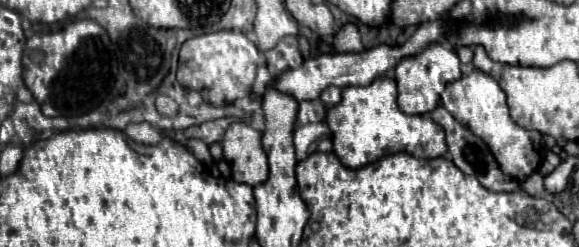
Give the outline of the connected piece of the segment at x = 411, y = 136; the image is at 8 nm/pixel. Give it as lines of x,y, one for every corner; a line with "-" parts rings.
376,78
368,86
348,86
342,90
342,100
326,114
326,124
332,130
334,154
348,168
360,168
376,162
386,154
408,152
414,158
446,156
448,144
440,124
426,116
404,114
396,104
398,88
392,78

